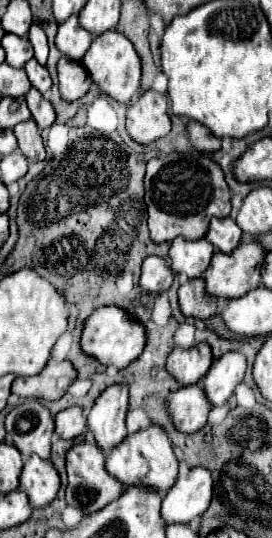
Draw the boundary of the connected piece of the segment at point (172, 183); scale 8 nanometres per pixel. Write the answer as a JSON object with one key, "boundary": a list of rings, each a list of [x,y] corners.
{"boundary":[[[200,151],[170,153],[164,159],[150,159],[144,177],[144,203],[148,209],[148,229],[154,243],[170,243],[174,237],[202,239],[210,219],[224,219],[230,213],[230,189],[218,163]]]}

